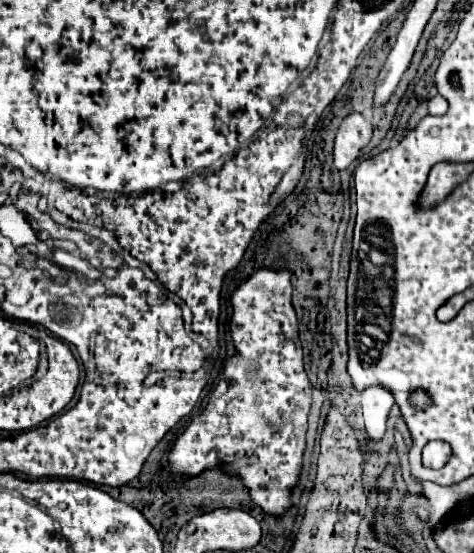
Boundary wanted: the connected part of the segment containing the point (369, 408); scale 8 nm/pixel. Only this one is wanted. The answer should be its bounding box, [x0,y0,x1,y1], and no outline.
[361,386,395,440]

